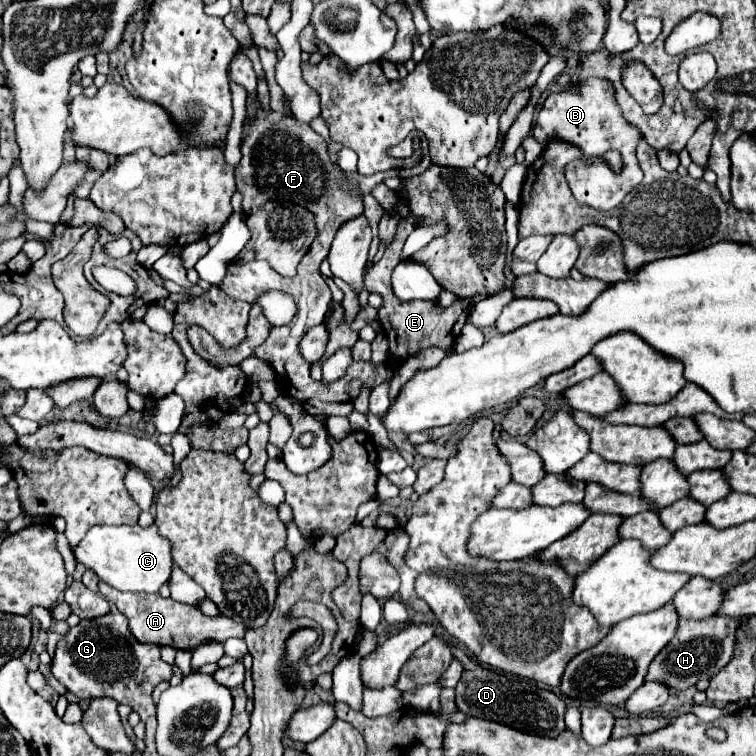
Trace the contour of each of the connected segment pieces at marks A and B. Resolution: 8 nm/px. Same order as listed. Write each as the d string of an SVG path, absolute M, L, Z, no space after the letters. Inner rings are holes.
M99 582L99 590L109 602L113 602L117 606L117 610L123 616L127 616L133 636L137 640L143 640L143 642L153 642L153 644L161 644L161 646L169 644L169 646L175 646L177 650L193 650L199 644L205 644L205 642L211 642L211 640L225 642L231 636L243 638L243 634L245 634L245 626L241 622L235 622L235 620L231 620L223 614L209 618L201 610L197 610L193 606L179 604L173 598L161 598L159 594L143 596L143 594L119 592L117 588L111 588L105 582Z
M591 78L579 84L579 94L573 94L567 90L561 90L559 94L551 94L545 100L543 110L539 112L537 118L539 120L535 122L533 136L541 144L545 144L547 138L557 136L567 142L573 142L583 152L581 160L573 160L567 164L567 182L577 202L593 206L597 210L611 210L641 182L643 172L635 158L635 146L641 132L635 126L631 126L619 112L611 82ZM607 150L621 152L623 166L619 174L613 172L609 164L603 160L603 154Z

